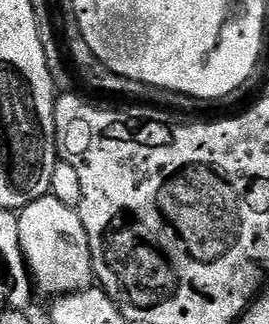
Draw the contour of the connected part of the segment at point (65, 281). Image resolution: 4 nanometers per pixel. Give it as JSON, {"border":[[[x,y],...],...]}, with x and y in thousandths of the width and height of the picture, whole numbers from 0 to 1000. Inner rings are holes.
{"border":[[[190,605],[126,617],[71,651],[67,728],[115,867],[164,907],[219,914],[309,895],[346,867],[342,769],[294,657]]]}

